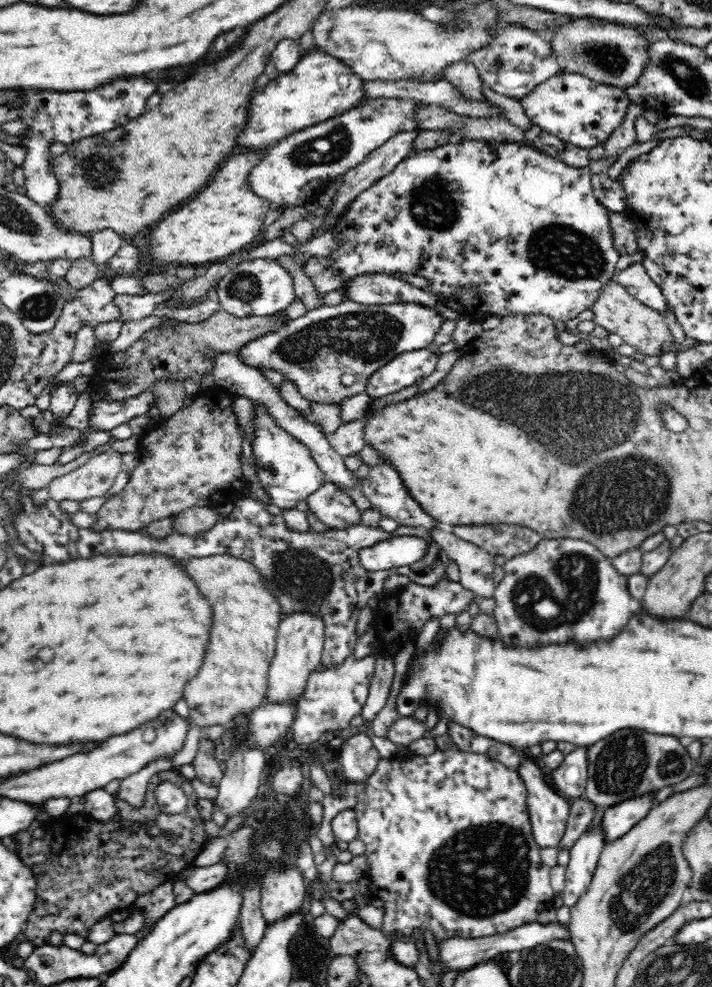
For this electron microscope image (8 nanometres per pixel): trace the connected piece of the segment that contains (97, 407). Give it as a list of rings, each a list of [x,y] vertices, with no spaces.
[[[146,389],[139,396],[120,402],[101,400],[94,402],[89,414],[89,424],[100,430],[112,430],[120,424],[126,424],[137,416],[148,414],[151,405],[157,404],[157,397],[151,389]]]

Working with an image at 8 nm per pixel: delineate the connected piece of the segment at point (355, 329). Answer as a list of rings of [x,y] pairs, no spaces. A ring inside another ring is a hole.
[[[344,300],[341,304],[338,304],[338,306],[321,305],[319,308],[314,308],[314,310],[308,310],[304,316],[288,321],[288,324],[285,324],[279,330],[268,332],[267,334],[248,342],[238,350],[236,355],[238,355],[238,359],[240,359],[240,361],[248,367],[254,367],[262,372],[266,369],[280,372],[284,380],[294,383],[294,385],[296,385],[296,389],[298,389],[298,393],[300,393],[300,395],[310,403],[318,403],[318,405],[339,405],[344,402],[344,400],[352,398],[352,396],[356,397],[357,394],[366,392],[365,388],[367,387],[368,379],[372,376],[372,374],[374,374],[381,366],[387,365],[396,355],[425,347],[432,347],[433,338],[436,337],[438,332],[440,332],[440,328],[444,326],[443,322],[446,319],[448,318],[442,317],[436,309],[412,302],[366,306],[364,304],[357,304],[356,302]]]

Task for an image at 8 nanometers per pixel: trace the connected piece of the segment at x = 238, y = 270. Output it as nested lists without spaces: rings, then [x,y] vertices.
[[[256,258],[244,262],[230,270],[217,286],[220,309],[236,318],[271,317],[285,310],[297,298],[290,274],[274,259]]]

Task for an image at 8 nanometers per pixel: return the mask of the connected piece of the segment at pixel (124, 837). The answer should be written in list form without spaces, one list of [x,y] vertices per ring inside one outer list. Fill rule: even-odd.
[[[168,770],[158,772],[152,776],[147,787],[147,796],[144,805],[136,809],[124,801],[118,801],[122,824],[128,824],[133,820],[137,825],[146,822],[154,822],[161,829],[158,837],[148,837],[140,828],[135,828],[134,832],[119,832],[120,826],[117,824],[103,824],[95,820],[86,813],[76,818],[67,818],[65,815],[56,817],[56,822],[50,826],[40,826],[34,822],[28,830],[22,830],[14,835],[14,840],[20,842],[20,858],[26,866],[32,868],[38,888],[36,888],[36,906],[28,918],[28,926],[24,928],[26,940],[33,942],[36,947],[49,944],[48,934],[52,930],[58,930],[63,935],[66,932],[75,932],[80,936],[88,936],[88,930],[92,924],[104,917],[110,918],[112,912],[116,910],[129,910],[130,904],[146,892],[151,892],[154,888],[165,884],[173,879],[173,875],[184,868],[193,865],[193,860],[205,848],[208,842],[204,823],[200,817],[196,804],[198,796],[192,786],[192,781],[187,780],[178,770]],[[162,782],[172,782],[176,784],[186,794],[188,807],[182,813],[169,815],[162,812],[156,797],[156,788]]]

